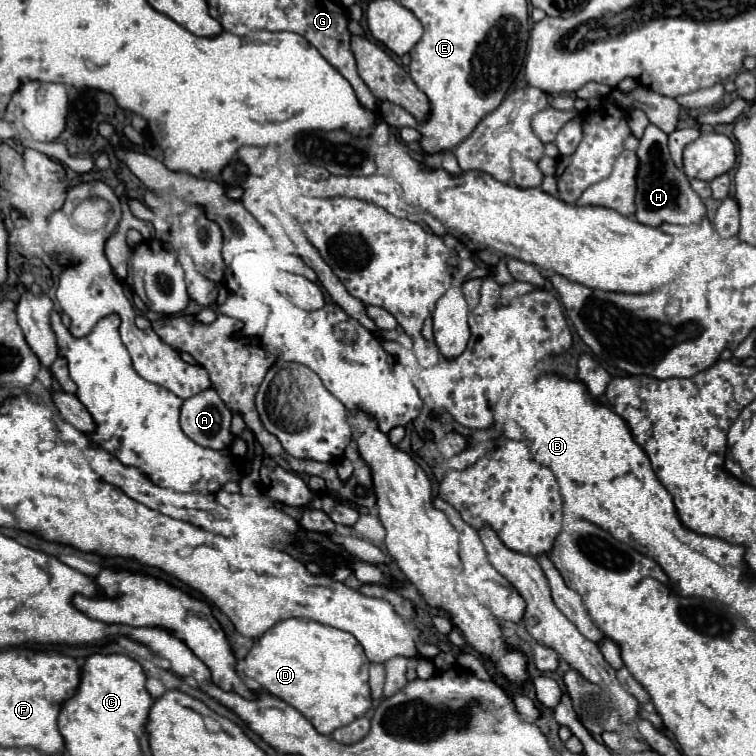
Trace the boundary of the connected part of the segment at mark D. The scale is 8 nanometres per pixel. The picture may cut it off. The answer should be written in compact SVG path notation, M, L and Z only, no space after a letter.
M284 619L256 639L248 651L244 673L270 695L298 709L322 735L352 723L372 707L368 685L370 661L352 633L310 619Z

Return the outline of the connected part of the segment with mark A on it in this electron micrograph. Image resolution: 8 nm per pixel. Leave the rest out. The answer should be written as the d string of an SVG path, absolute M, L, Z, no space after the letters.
M214 387L200 391L182 405L182 431L198 445L208 449L228 449L234 443L230 431L232 413L222 403Z

